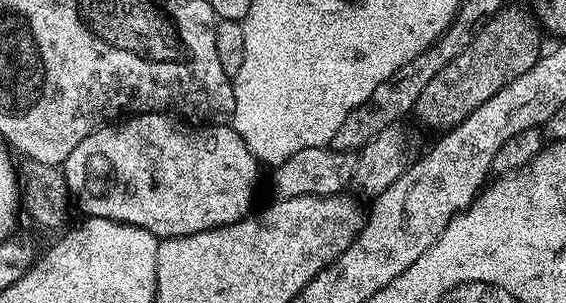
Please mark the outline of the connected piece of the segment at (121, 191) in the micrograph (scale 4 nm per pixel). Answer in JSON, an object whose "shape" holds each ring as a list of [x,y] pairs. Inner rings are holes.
{"shape":[[[142,112],[129,115],[119,122],[109,122],[102,128],[97,128],[70,154],[65,158],[62,165],[62,171],[66,182],[68,183],[69,193],[80,203],[80,208],[88,216],[105,216],[111,220],[121,220],[127,224],[133,224],[139,228],[145,228],[154,233],[158,238],[167,238],[170,236],[189,236],[205,232],[211,228],[221,228],[224,224],[233,224],[235,220],[243,220],[249,215],[252,204],[252,195],[256,192],[256,183],[260,180],[260,170],[262,164],[260,160],[251,152],[246,142],[236,133],[236,129],[228,124],[206,124],[203,126],[193,126],[188,122],[181,122],[177,117],[162,112]]]}

